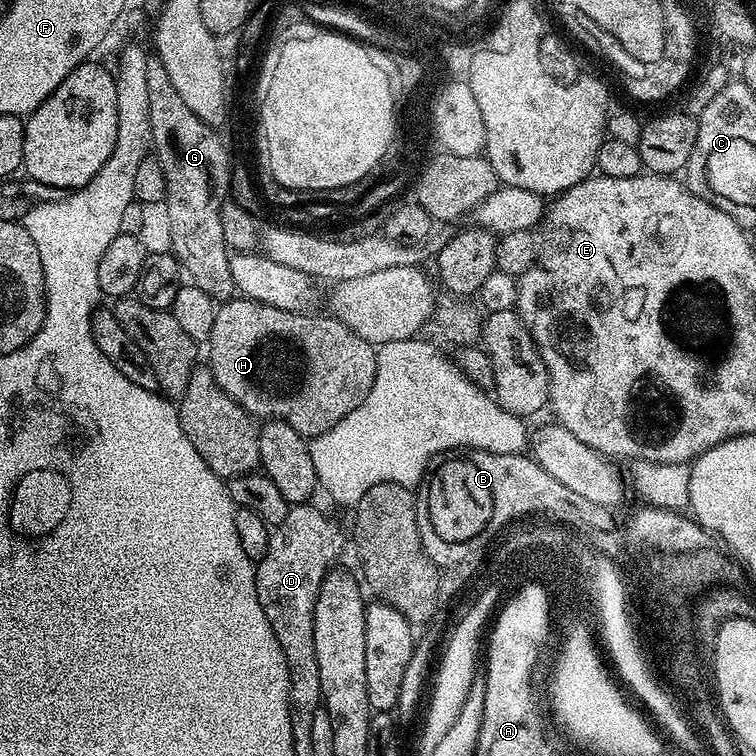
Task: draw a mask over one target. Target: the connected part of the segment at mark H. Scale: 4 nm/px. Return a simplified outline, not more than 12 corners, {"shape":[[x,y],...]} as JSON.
{"shape":[[231,298],[212,376],[306,438],[358,410],[376,348],[331,314]]}

